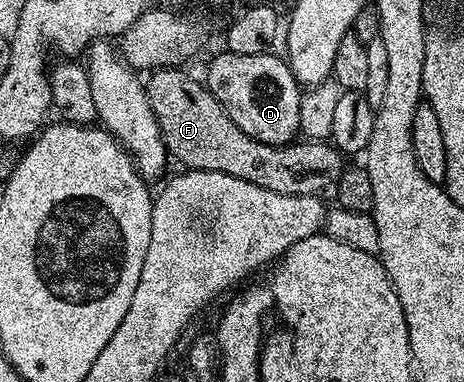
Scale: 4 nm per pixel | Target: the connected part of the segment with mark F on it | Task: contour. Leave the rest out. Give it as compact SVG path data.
M160 67L146 81L149 105L160 123L166 150L173 160L178 159L189 169L228 173L277 194L315 196L338 181L346 162L333 144L309 139L293 141L289 145L258 141L236 125L203 82L197 82L184 72L178 67Z

